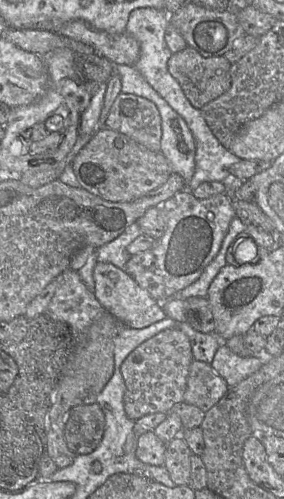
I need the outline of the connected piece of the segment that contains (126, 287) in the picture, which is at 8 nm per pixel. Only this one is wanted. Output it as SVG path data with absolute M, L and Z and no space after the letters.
M97 261L94 281L95 298L104 310L111 313L123 326L143 329L167 317L160 302L152 298L126 271L111 263Z

